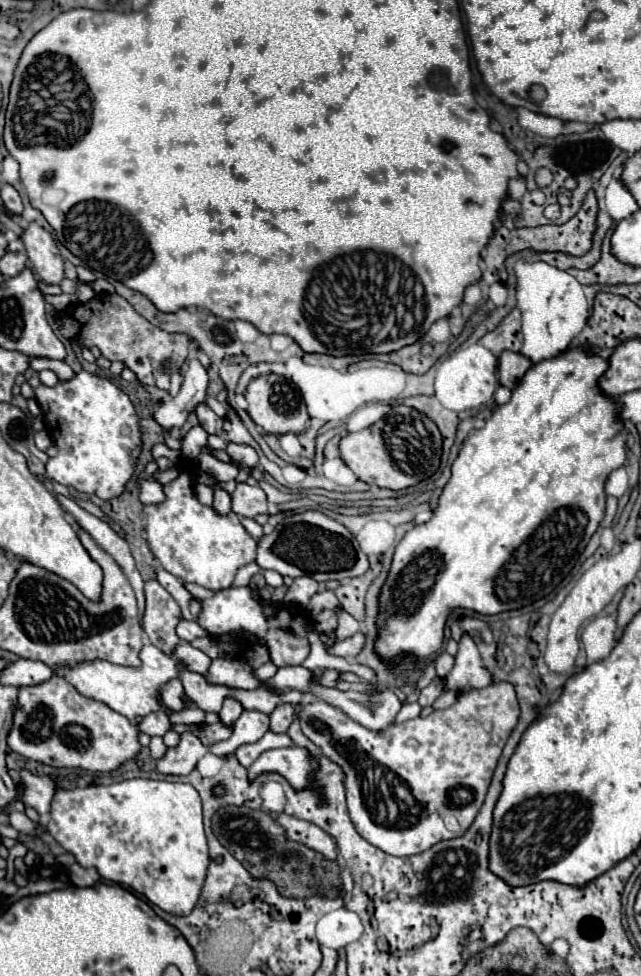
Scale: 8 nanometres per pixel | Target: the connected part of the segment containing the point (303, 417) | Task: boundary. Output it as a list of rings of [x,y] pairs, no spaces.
[[[266,374],[266,376],[258,376],[254,378],[246,392],[244,392],[246,400],[248,400],[248,414],[250,418],[264,428],[264,432],[268,434],[302,434],[306,430],[306,424],[310,420],[306,404],[302,402],[302,396],[298,394],[298,386],[294,386],[294,382],[290,382],[284,376],[278,374]]]

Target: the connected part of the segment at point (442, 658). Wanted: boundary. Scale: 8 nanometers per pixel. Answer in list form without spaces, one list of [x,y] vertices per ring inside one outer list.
[[[446,652],[438,654],[436,660],[434,660],[434,668],[436,668],[436,674],[438,674],[440,678],[444,678],[444,676],[452,670],[452,666],[454,666],[454,658],[452,658],[450,654],[446,654]]]

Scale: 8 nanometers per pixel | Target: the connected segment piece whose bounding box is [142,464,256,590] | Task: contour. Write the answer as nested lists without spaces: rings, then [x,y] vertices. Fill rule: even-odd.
[[[184,464],[180,476],[162,486],[166,500],[142,508],[146,514],[148,544],[162,568],[184,582],[196,582],[208,590],[226,590],[232,586],[238,568],[254,562],[256,540],[242,528],[236,514],[218,516],[210,506],[202,506],[194,496],[194,478],[190,474]]]

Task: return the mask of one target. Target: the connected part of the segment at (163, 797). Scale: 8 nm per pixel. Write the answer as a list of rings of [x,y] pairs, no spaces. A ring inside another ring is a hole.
[[[124,780],[110,786],[80,786],[74,790],[56,790],[48,832],[70,852],[82,868],[96,868],[98,874],[128,890],[146,896],[164,912],[186,916],[198,902],[208,868],[208,846],[202,824],[202,804],[194,786],[166,780]]]

